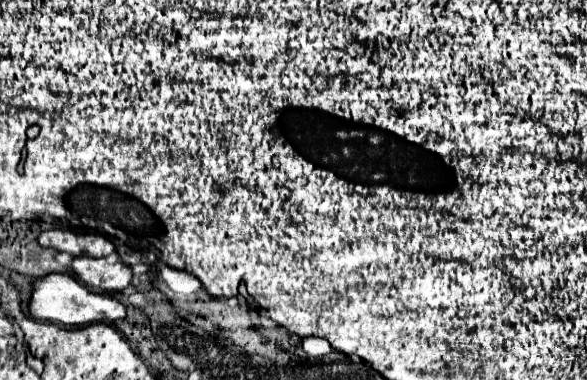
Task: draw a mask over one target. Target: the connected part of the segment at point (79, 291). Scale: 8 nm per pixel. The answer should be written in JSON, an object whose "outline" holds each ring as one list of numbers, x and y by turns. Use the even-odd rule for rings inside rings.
{"outline":[[50,273,32,283,32,299,28,303,30,317,38,321,52,321,62,325,90,325,90,323,112,323,126,317,126,307,116,299,88,291,68,273]]}

